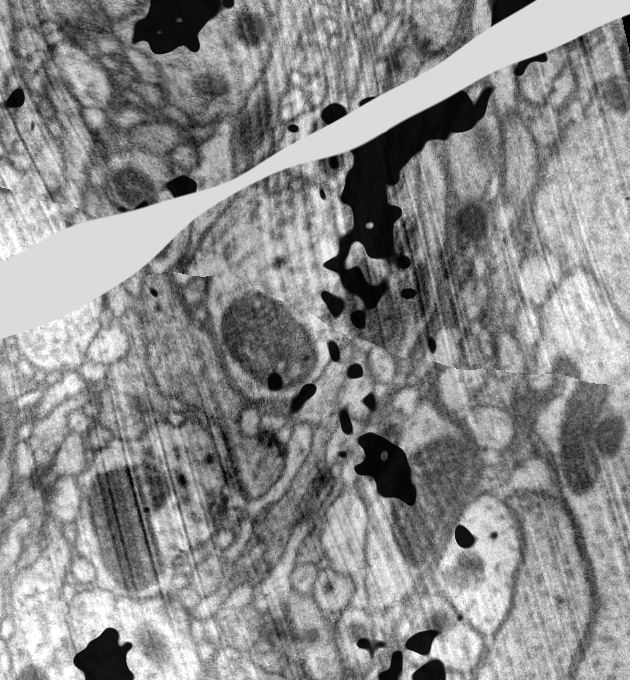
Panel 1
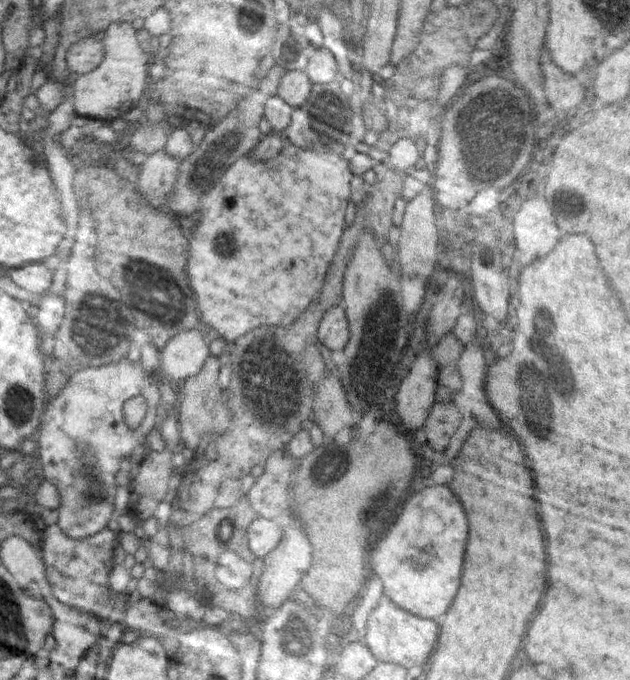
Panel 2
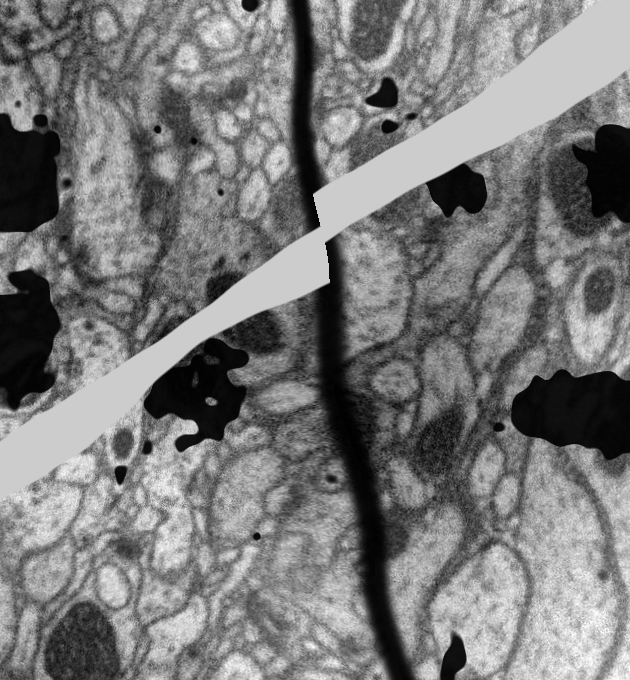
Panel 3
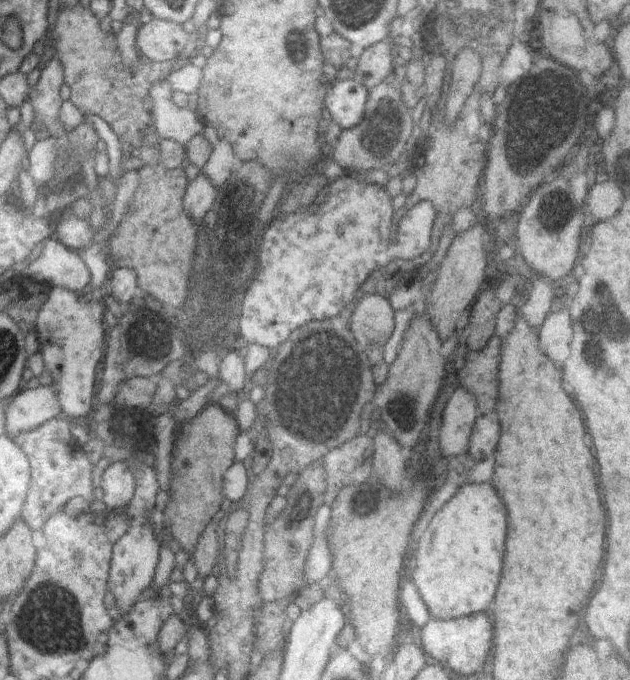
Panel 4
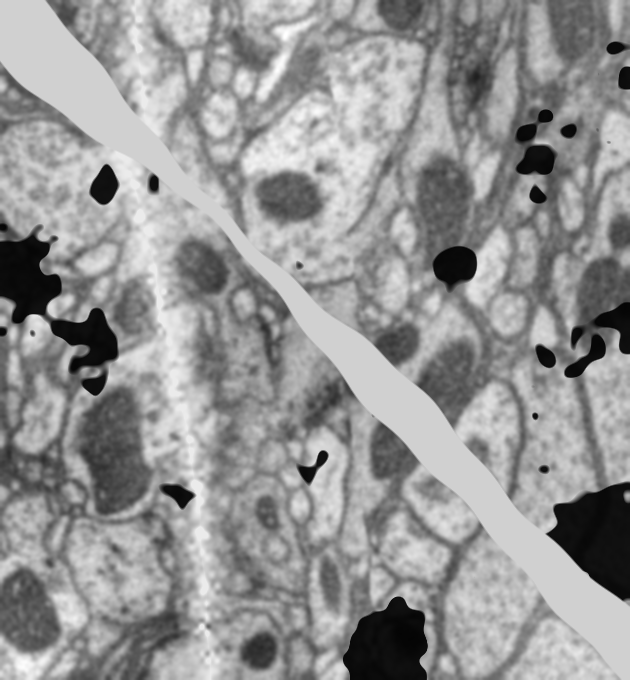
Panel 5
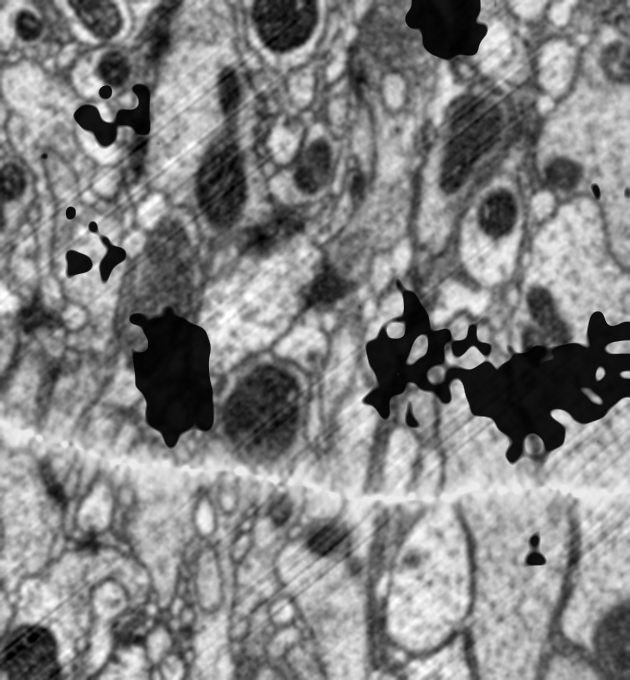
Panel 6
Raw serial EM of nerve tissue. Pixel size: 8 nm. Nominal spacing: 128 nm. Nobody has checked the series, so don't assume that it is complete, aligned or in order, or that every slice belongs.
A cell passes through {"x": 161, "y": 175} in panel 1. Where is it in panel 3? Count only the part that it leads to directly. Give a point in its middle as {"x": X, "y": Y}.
{"x": 255, "y": 194}

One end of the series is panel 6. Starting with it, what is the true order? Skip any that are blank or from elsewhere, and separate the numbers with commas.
6, 4, 3, 2, 5, 1

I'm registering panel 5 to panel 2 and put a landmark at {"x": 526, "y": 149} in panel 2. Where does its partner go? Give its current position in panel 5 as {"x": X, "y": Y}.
{"x": 601, "y": 35}

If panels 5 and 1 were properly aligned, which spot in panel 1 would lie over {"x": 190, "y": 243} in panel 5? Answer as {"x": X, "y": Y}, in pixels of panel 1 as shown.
{"x": 186, "y": 373}

